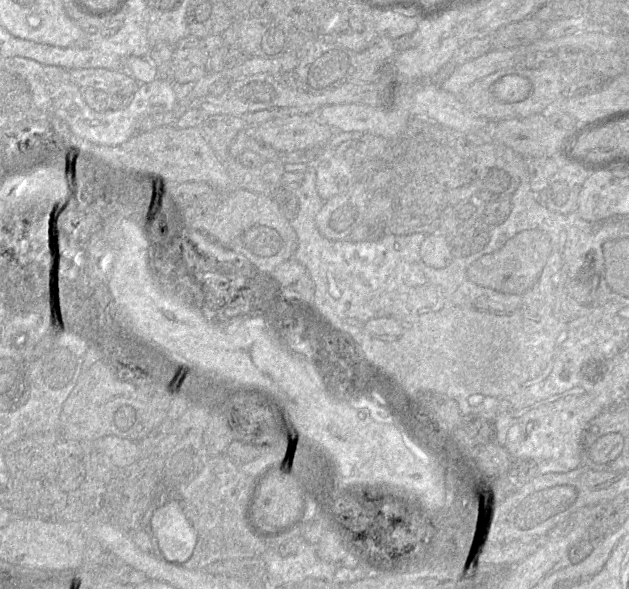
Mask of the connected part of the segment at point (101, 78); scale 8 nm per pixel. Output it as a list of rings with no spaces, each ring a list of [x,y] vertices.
[[[85,68],[69,70],[70,79],[81,88],[95,88],[108,94],[135,94],[139,83],[124,70]]]

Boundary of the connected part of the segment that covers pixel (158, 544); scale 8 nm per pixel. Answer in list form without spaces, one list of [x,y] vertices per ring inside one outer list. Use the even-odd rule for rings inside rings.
[[[180,500],[157,506],[150,518],[150,536],[155,544],[155,553],[172,563],[185,563],[189,560],[197,543],[197,532],[184,512]]]

